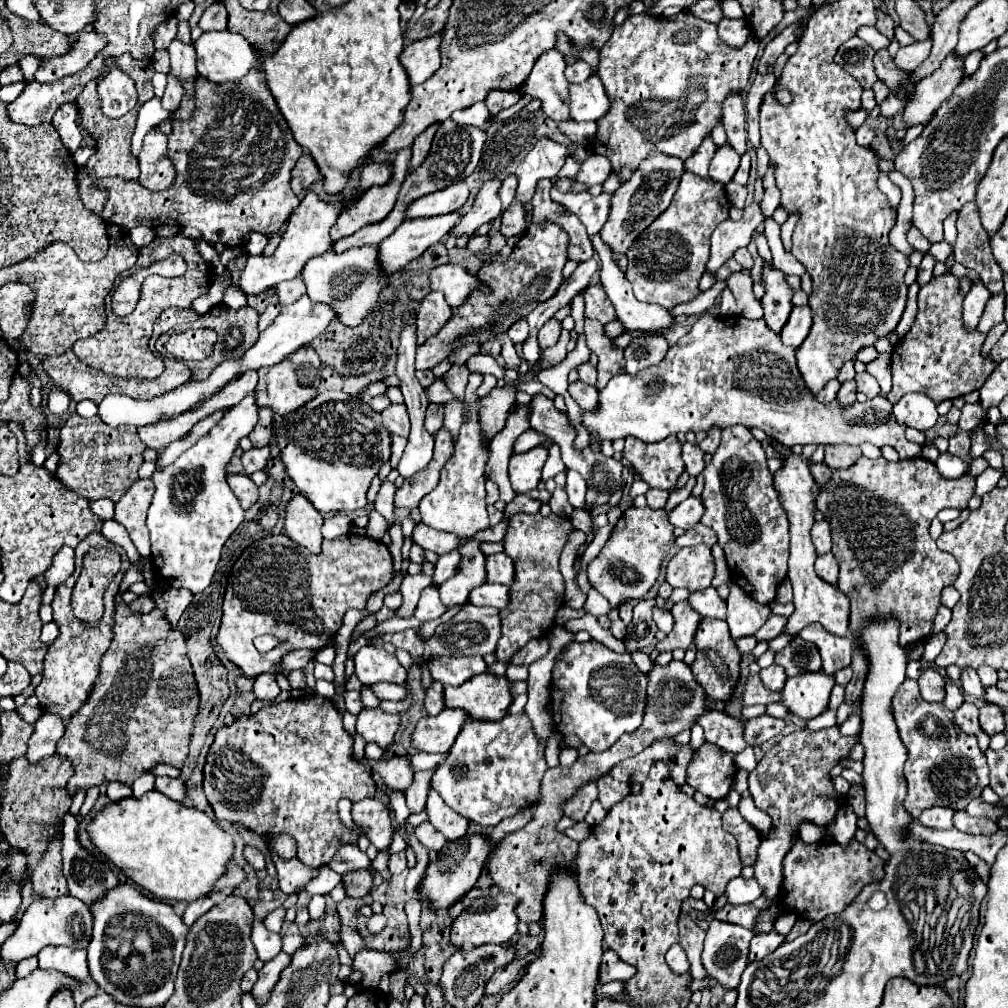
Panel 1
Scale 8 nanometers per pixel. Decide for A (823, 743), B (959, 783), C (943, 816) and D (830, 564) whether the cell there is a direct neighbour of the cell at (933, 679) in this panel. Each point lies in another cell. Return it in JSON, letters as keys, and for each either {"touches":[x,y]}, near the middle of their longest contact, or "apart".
{"A":"apart","B":{"touches":[923,698]},"C":"apart","D":"apart"}

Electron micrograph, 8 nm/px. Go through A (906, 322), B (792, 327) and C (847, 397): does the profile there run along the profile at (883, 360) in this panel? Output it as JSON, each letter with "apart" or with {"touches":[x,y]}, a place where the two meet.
{"A":"apart","B":"apart","C":"apart"}

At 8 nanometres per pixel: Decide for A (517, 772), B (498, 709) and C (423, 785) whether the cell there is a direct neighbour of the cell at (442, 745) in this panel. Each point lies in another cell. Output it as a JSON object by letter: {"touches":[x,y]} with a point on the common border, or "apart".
{"A":{"touches":[456,736]},"B":{"touches":[458,709]},"C":"apart"}

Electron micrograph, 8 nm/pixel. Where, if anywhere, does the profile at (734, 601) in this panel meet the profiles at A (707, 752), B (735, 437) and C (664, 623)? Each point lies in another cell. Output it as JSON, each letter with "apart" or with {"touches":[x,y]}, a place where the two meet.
{"A":"apart","B":{"touches":[748,594]},"C":"apart"}

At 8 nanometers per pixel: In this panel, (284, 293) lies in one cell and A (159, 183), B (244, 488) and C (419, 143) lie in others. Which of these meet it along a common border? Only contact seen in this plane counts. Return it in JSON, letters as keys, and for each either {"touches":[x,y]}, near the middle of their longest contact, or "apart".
{"A":"apart","B":"apart","C":"apart"}

